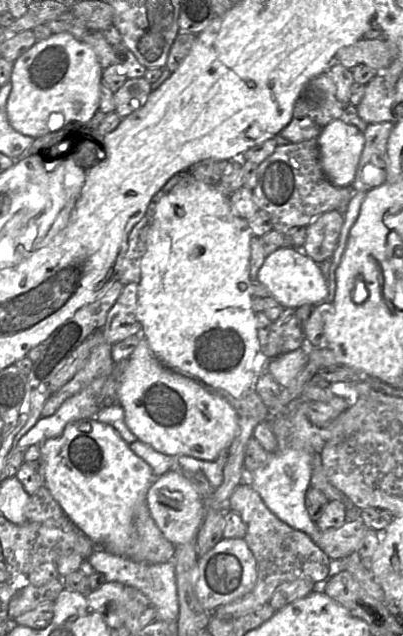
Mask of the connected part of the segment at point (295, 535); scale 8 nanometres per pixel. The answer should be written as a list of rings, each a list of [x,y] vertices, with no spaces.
[[[241,483],[230,498],[230,510],[239,514],[247,526],[245,541],[256,560],[257,582],[245,597],[214,611],[212,615],[217,618],[235,619],[270,604],[270,599],[283,583],[306,580],[314,582],[316,589],[337,573],[340,561],[331,560],[309,536],[277,518],[252,486]]]

